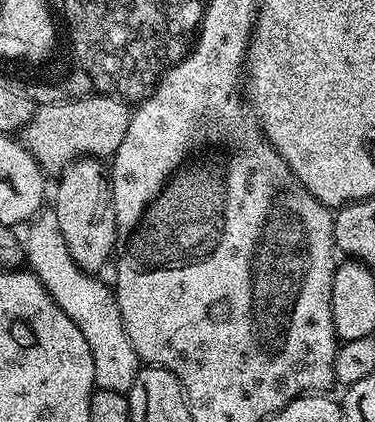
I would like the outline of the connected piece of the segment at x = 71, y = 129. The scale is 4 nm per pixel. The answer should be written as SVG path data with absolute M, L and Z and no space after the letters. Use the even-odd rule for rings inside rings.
M86 94L83 100L70 100L67 104L46 104L37 109L34 117L26 127L21 129L20 140L26 151L32 154L32 158L42 168L43 173L60 174L73 160L81 160L84 156L106 158L111 155L112 149L117 148L118 140L123 141L128 131L128 122L132 115L131 105L125 104L119 96L109 94ZM94 128L108 128L107 134L96 136Z

